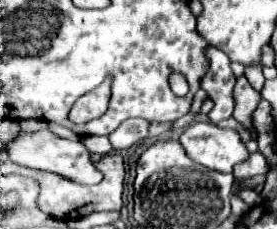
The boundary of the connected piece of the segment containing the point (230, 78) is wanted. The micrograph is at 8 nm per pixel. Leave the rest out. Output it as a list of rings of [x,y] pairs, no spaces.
[[[209,47],[207,57],[211,61],[211,69],[201,79],[201,87],[209,93],[209,97],[215,103],[213,111],[207,117],[213,123],[219,123],[223,119],[229,119],[231,117],[231,111],[235,109],[233,89],[235,89],[237,77],[233,75],[231,61],[229,61],[229,57],[223,51],[219,51],[217,47]]]

